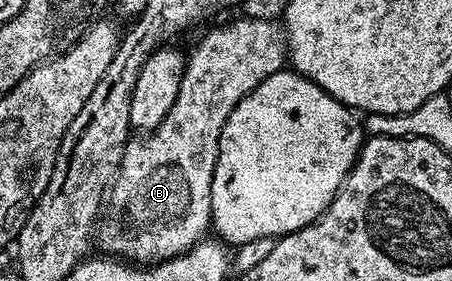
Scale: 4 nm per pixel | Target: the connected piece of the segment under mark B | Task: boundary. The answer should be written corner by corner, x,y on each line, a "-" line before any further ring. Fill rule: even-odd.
238,17
235,23
226,23
223,27
216,27
203,37
202,41
195,47
194,52
189,52
184,69
184,81
180,81
180,93
176,97
176,105
168,109
168,117
160,121
156,130
143,134
141,137
131,138
124,149
122,164
118,166
118,174
108,191
108,202
104,207
104,214
96,227
96,243
103,247
105,254
110,257
117,257
123,261
133,261
138,265
153,265
162,262
163,259
175,259
177,255
185,255
186,251
192,249
207,238
212,227
210,214
212,213
212,177
216,169
216,157
220,145
220,133
236,105
252,89
256,89
268,77
272,77
278,71
283,70
288,63
288,36
281,26
274,21
256,21

